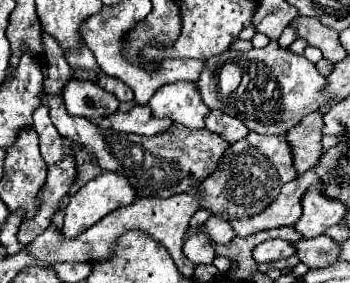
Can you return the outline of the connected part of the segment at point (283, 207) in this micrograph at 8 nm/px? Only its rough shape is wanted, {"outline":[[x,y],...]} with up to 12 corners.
{"outline":[[311,169],[283,185],[259,215],[231,219],[239,237],[293,225],[301,197],[319,183]]}

